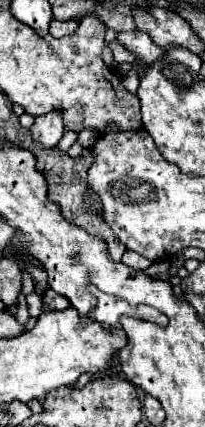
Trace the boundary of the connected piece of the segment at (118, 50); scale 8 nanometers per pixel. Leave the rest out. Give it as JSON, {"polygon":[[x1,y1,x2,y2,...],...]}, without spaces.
{"polygon":[[117,40,115,42,111,42,111,50,113,50,113,58,115,58,115,62,117,64,123,64,123,62,135,62,135,54,133,52,129,52,129,50,125,50]]}

